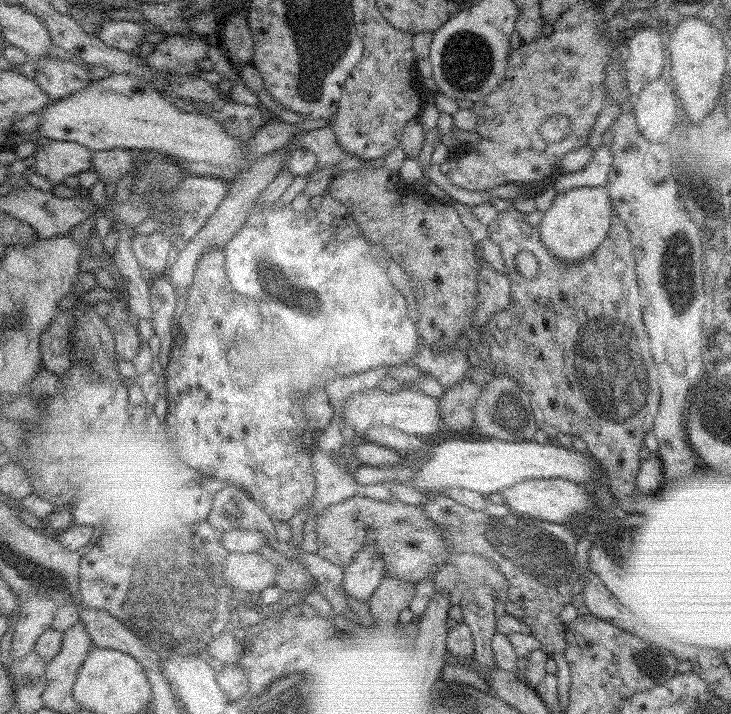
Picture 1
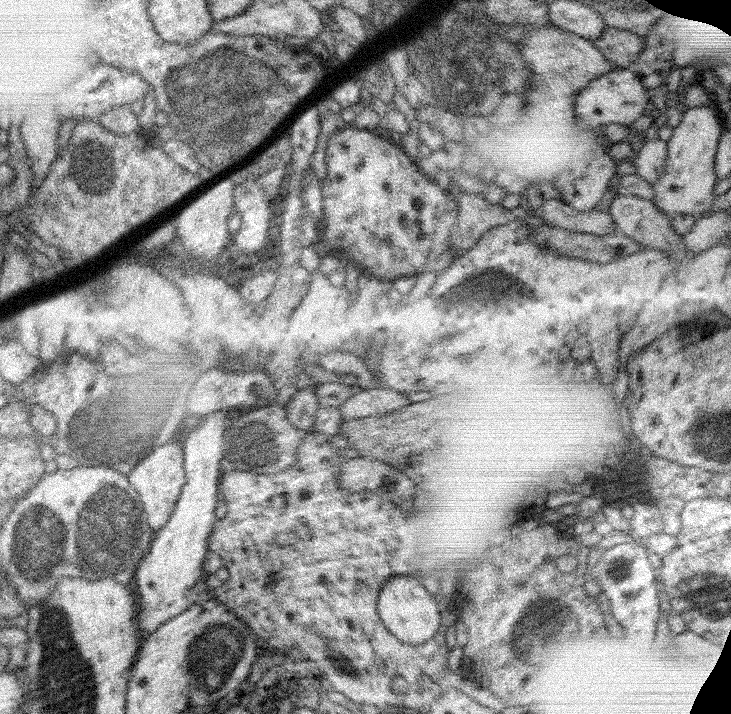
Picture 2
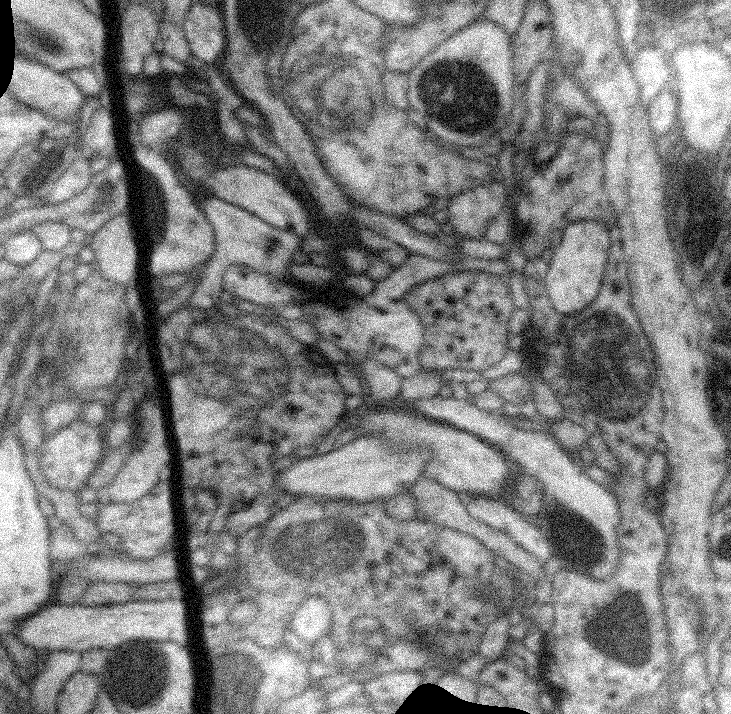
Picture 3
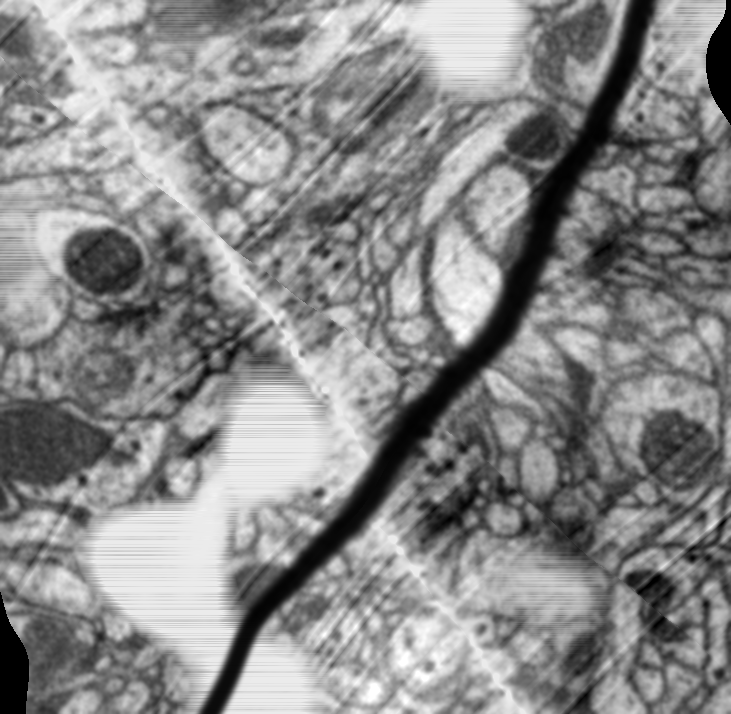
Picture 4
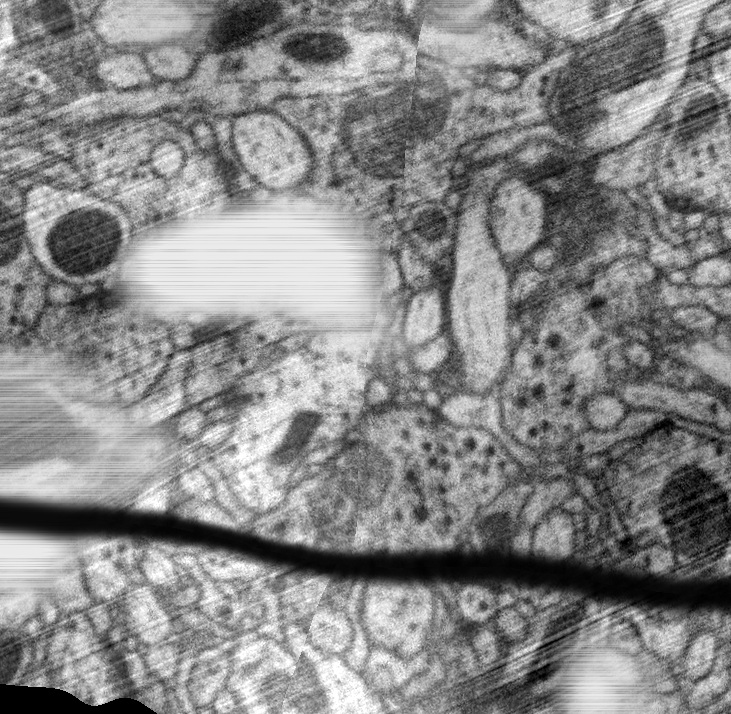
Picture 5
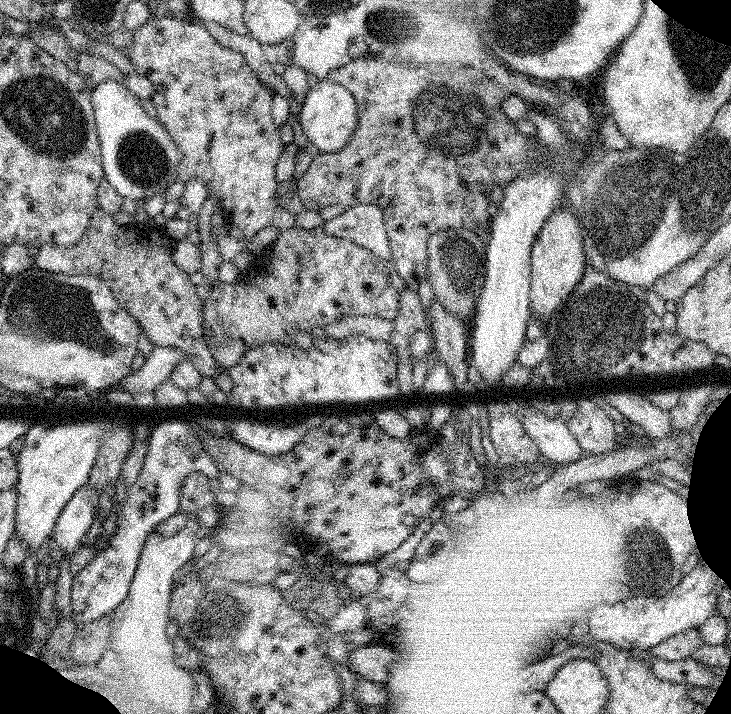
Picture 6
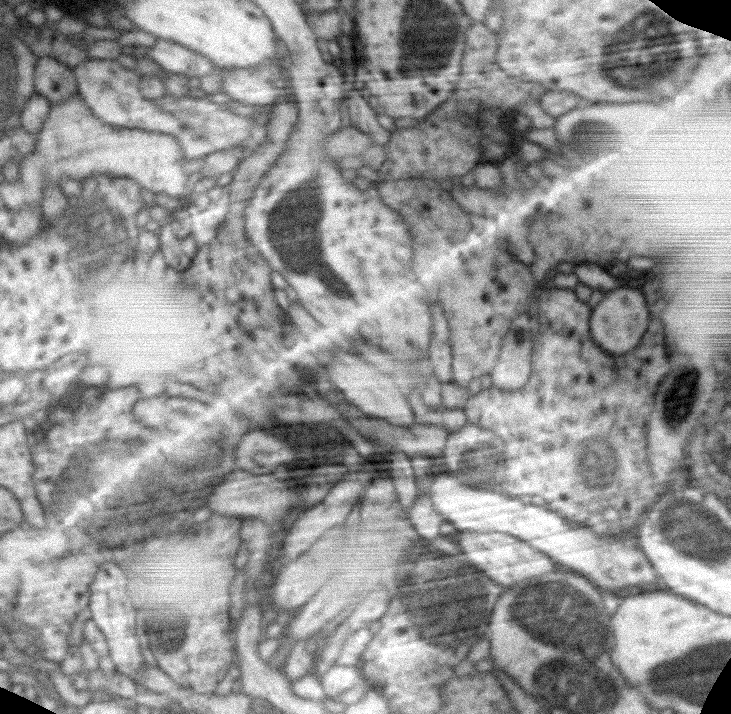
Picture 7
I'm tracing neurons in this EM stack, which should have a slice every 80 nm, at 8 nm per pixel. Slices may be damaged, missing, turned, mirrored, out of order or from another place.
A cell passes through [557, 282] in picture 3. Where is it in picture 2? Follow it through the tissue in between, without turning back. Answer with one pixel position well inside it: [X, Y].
[408, 611]

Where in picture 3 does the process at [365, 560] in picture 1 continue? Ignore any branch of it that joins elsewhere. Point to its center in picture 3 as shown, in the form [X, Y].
[310, 621]

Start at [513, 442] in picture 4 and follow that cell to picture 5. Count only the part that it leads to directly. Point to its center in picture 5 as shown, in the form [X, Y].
[546, 496]

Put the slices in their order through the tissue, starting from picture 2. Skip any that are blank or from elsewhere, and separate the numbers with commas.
2, 7, 6, 1, 5, 4, 3

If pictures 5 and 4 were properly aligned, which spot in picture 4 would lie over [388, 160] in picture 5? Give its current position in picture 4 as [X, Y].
[373, 128]

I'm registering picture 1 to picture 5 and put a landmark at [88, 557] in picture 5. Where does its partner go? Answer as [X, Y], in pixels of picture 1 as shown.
[90, 103]

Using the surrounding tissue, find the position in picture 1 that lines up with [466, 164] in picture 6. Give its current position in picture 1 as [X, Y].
[584, 403]

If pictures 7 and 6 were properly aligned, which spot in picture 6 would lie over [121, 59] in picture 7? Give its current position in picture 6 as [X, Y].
[71, 570]

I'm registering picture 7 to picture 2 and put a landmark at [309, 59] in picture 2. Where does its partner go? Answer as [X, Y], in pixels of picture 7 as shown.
[50, 435]

